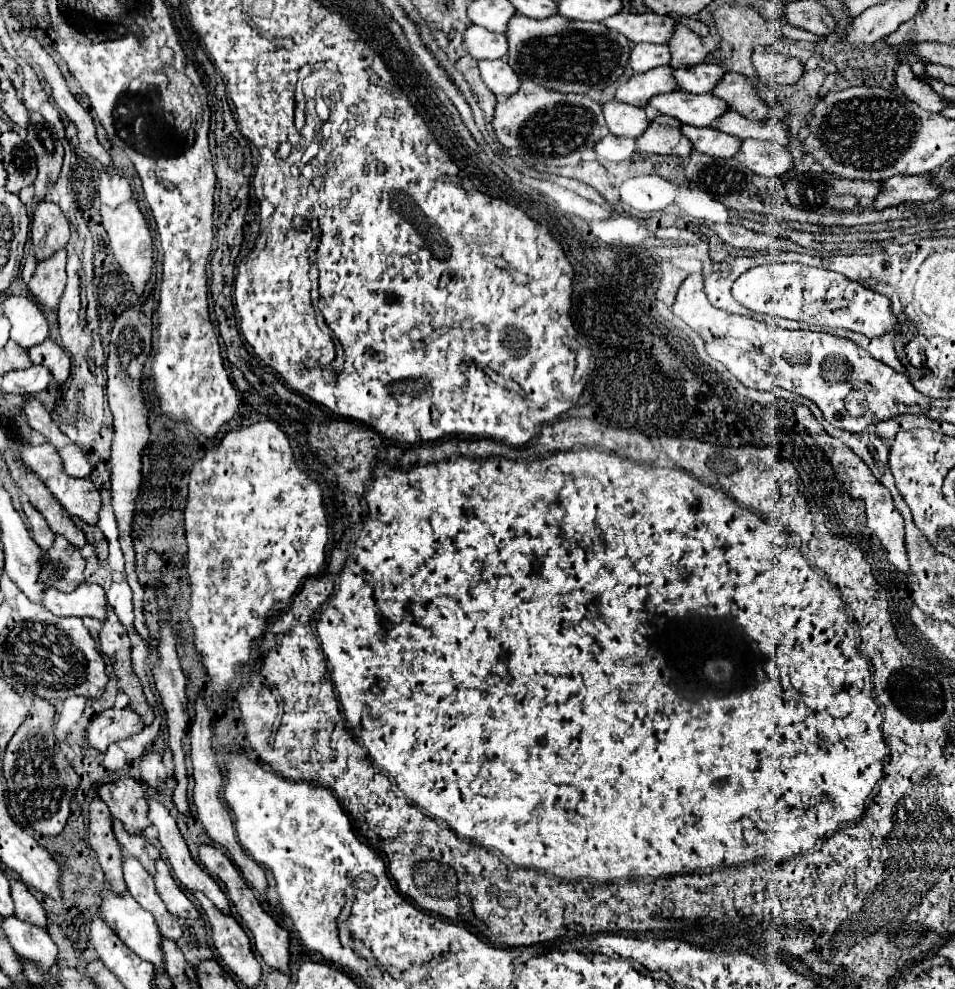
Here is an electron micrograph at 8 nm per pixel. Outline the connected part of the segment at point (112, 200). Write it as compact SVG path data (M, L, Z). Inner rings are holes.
M103 171L99 175L99 199L101 203L109 205L109 207L117 207L119 203L125 203L131 199L131 185L125 177L117 175L117 173L107 173Z

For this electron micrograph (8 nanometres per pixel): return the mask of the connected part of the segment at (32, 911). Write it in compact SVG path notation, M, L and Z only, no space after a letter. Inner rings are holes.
M11 877L11 897L15 903L15 917L27 923L33 923L37 927L45 927L47 919L45 919L45 911L39 905L39 901L31 895L31 891L25 887L25 883L21 883L19 879Z

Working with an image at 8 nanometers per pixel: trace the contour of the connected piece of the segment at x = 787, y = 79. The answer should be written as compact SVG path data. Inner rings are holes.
M755 51L751 61L753 61L759 83L765 87L795 85L803 73L803 65L797 59L789 59L779 53Z

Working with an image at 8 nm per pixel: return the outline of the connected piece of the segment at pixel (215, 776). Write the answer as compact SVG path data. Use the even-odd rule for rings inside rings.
M197 699L197 707L195 707L197 715L195 715L195 723L191 727L191 765L193 765L193 779L195 779L195 789L193 789L193 803L195 803L195 809L197 809L197 819L203 823L203 829L207 831L207 835L219 843L225 851L229 851L231 855L231 861L237 865L237 869L243 873L243 877L251 883L253 889L257 889L259 893L265 893L267 889L267 879L265 879L265 871L263 867L259 867L253 859L249 859L239 841L237 841L237 833L235 833L235 827L231 823L231 817L229 817L229 811L225 809L221 797L219 797L219 789L221 789L221 769L219 769L219 759L217 759L217 753L213 749L213 741L211 741L211 715L205 707L205 703L201 699Z

